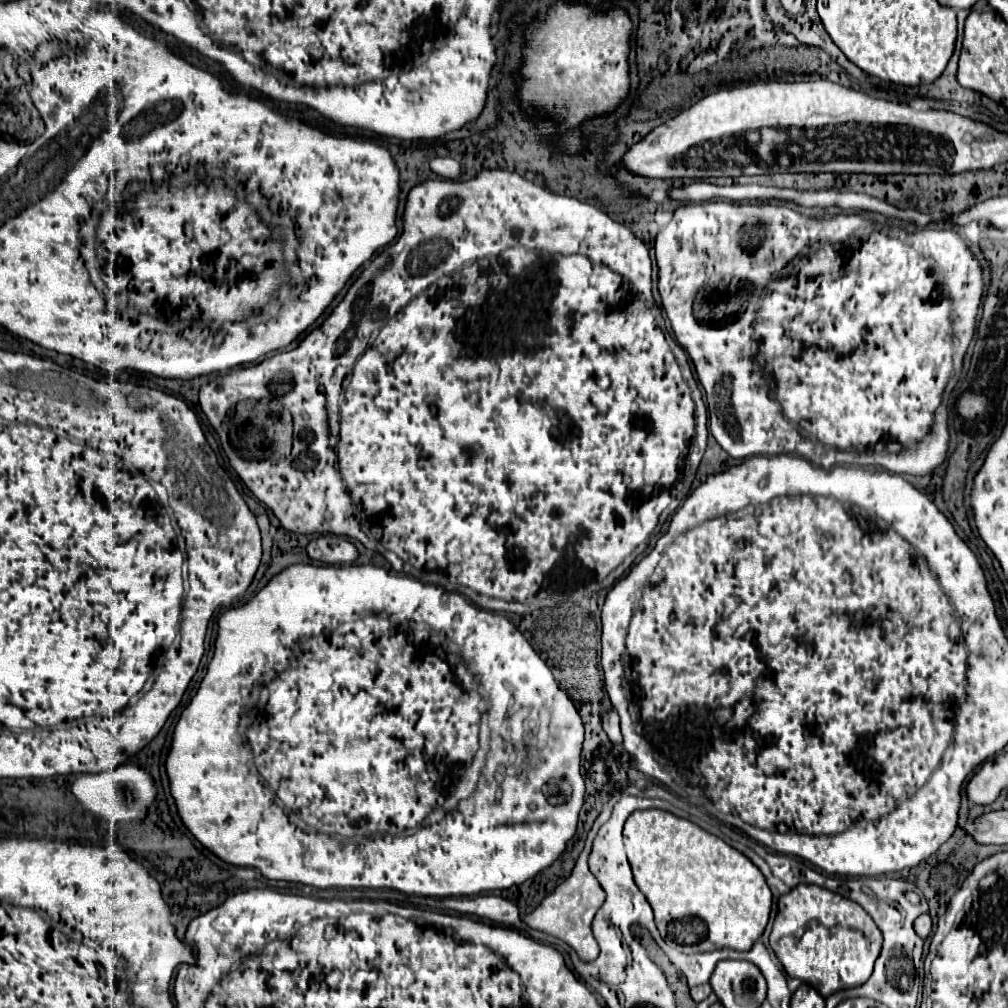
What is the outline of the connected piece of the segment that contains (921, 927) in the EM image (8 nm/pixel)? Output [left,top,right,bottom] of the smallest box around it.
[914,914,932,938]

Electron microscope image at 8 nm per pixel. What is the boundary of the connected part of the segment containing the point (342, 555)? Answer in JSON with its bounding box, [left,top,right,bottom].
[306,534,358,564]

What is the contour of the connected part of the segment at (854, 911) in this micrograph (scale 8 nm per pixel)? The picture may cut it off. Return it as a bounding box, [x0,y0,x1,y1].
[770,884,882,998]

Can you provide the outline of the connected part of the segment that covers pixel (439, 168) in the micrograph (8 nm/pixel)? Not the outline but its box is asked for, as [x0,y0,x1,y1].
[430,158,460,178]

